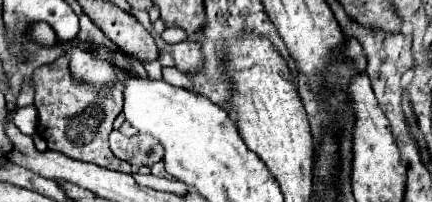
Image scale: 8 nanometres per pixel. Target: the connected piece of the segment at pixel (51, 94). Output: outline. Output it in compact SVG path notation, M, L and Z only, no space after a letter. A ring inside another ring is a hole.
M61 57L53 65L41 65L35 69L31 81L39 113L37 131L47 141L49 149L65 153L71 159L91 161L113 171L132 174L132 166L115 157L107 145L113 121L121 113L123 105L123 91L119 91L119 87L103 87L103 91L99 91L95 87L87 87L87 83L75 83L71 75L67 75L67 59Z

